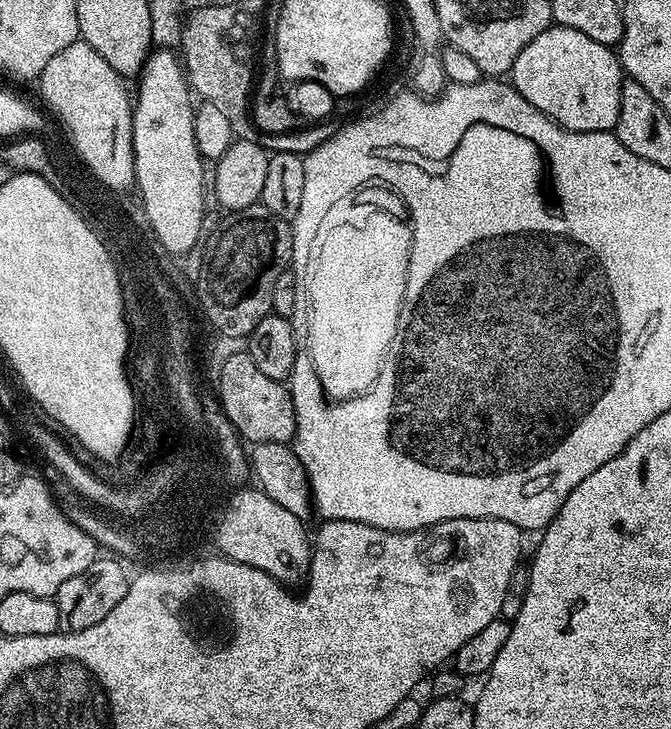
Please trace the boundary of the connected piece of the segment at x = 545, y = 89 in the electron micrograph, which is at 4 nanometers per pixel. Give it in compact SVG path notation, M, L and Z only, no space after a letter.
M556 24L550 26L514 62L510 73L510 83L530 106L542 110L556 124L561 124L566 130L575 132L611 132L618 122L618 110L622 98L622 82L626 73L620 67L619 55L609 45L594 42L587 34L578 30L570 30L566 26Z

